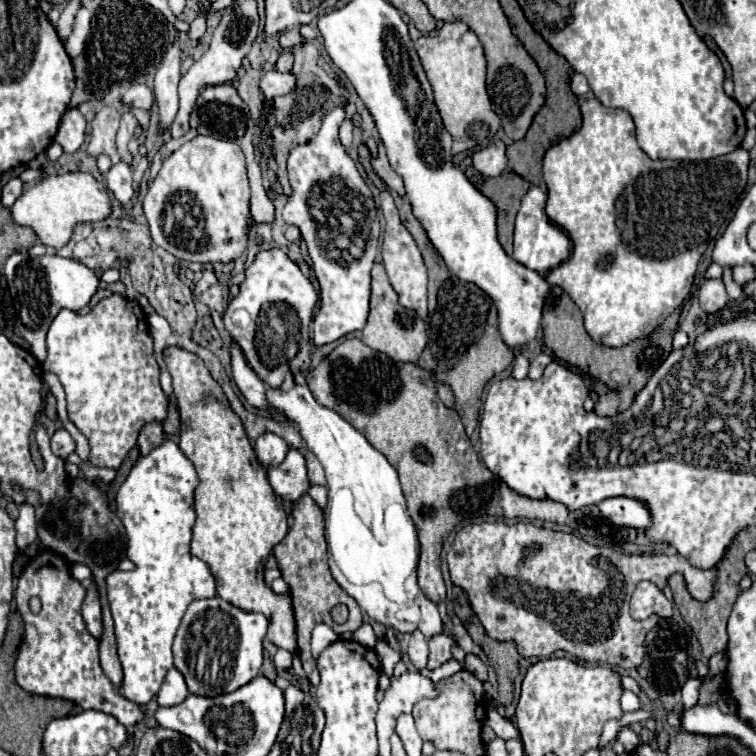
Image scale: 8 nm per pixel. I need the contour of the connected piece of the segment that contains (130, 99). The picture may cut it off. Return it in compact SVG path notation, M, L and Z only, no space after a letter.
M134 84L132 88L128 88L124 92L122 100L124 100L126 106L136 106L136 108L142 108L146 112L150 112L152 106L154 106L154 94L144 84Z

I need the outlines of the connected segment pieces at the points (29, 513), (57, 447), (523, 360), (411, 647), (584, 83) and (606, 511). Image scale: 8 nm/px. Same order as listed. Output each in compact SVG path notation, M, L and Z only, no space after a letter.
M30 504L20 506L20 516L16 520L16 546L20 550L26 550L34 542L38 542L38 532L36 532L36 518L34 518L34 508Z
M64 428L56 430L52 436L52 452L62 460L66 460L74 450L76 450L76 442L72 440L72 436Z
M520 348L514 350L516 352L516 360L514 360L514 370L512 370L512 376L522 380L528 376L528 358L520 352Z
M414 630L410 634L410 642L408 642L408 658L410 662L420 670L428 664L428 640L422 636L422 632Z
M574 74L574 76L572 76L570 88L572 88L572 92L574 92L576 96L582 96L582 94L588 94L588 92L590 92L588 80L586 80L582 74Z
M616 496L616 498L602 500L598 508L610 522L618 526L630 526L636 530L644 530L644 528L650 528L652 524L650 508L646 508L642 500L634 500L628 496Z

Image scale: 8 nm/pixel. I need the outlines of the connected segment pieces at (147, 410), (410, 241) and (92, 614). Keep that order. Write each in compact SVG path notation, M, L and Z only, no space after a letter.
M122 294L100 300L88 314L62 310L48 330L48 356L44 368L54 372L66 392L66 412L70 422L90 442L90 464L118 468L126 454L136 446L142 424L168 418L168 398L160 386L160 366L154 356L154 342L142 306Z
M380 192L380 202L382 202L382 212L384 212L384 220L386 220L386 228L384 228L384 240L382 240L382 258L384 258L384 268L388 272L390 284L394 286L394 290L400 296L400 304L404 308L412 308L420 314L420 318L428 318L428 274L426 274L426 266L424 260L420 256L420 250L414 242L414 238L410 236L410 232L402 226L400 216L398 216L398 208L394 204L394 198L390 196L390 192Z
M92 584L86 598L84 598L84 604L82 604L82 616L84 616L84 622L88 624L88 630L94 638L100 638L100 632L102 632L102 612L100 612L100 602L98 602L98 592L96 592L96 586Z

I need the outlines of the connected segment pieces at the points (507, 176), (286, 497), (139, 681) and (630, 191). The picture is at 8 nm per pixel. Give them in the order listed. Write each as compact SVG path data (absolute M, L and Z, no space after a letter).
M468 166L464 172L470 178L470 182L496 204L496 208L498 208L498 240L500 240L502 248L512 256L514 218L520 208L522 196L530 188L530 182L526 182L522 176L518 176L512 170L506 170L506 172L502 172L502 176L496 176L496 178L484 178L472 166Z
M290 448L284 462L274 470L268 470L268 480L274 492L292 508L304 494L308 494L310 488L306 458L302 452L298 448Z
M166 440L164 444L154 448L148 456L138 458L132 472L128 474L128 478L124 480L124 484L116 494L118 516L124 522L128 536L126 558L132 560L136 568L130 572L114 570L110 576L106 576L106 586L108 586L110 610L114 616L118 656L124 668L124 680L116 690L120 696L136 704L148 704L156 696L166 672L174 666L172 640L188 604L192 600L216 596L216 582L208 564L190 552L192 526L196 520L196 512L194 512L196 486L198 486L198 476L194 464L182 454L178 444Z
M596 98L586 100L580 106L580 110L582 110L580 130L574 132L572 136L560 140L552 148L548 148L548 152L544 154L544 182L547 186L548 195L545 211L548 218L554 220L554 224L558 224L560 228L566 230L566 234L570 236L570 240L574 244L570 258L566 262L562 262L558 268L552 269L552 272L546 276L546 280L548 280L548 284L560 286L578 304L578 308L584 314L584 328L596 342L602 342L606 346L624 346L636 338L648 336L690 294L698 262L700 262L702 254L706 252L708 242L718 236L718 232L722 230L722 226L726 224L726 220L732 214L730 210L736 208L736 204L738 204L738 200L746 188L746 174L748 174L750 158L748 158L748 152L744 148L736 148L734 152L728 152L728 154L722 154L722 156L716 156L710 160L696 160L696 162L692 162L692 160L650 160L646 156L646 152L642 152L642 148L636 142L634 120L626 110L606 108Z

